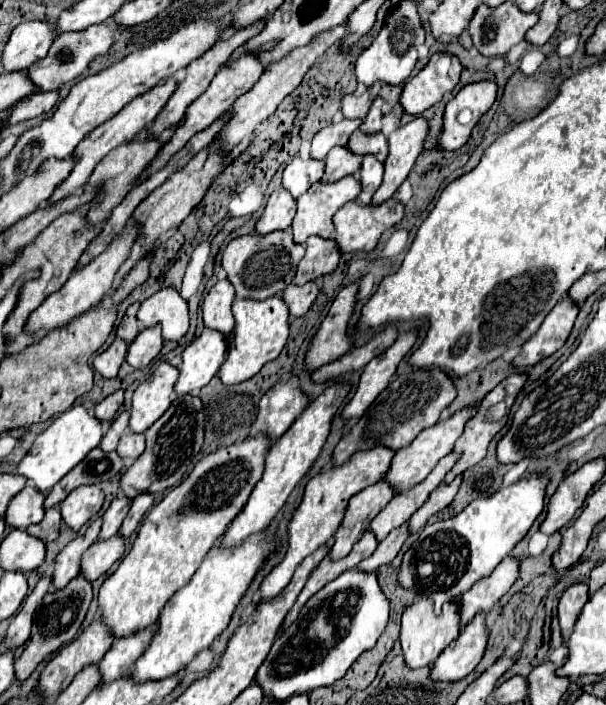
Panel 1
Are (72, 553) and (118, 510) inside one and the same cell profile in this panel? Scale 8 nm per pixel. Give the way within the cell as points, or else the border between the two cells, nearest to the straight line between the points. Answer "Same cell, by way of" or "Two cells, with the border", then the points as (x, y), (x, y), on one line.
Two cells, with the border (98, 539), (99, 534), (101, 533), (101, 528), (103, 527), (102, 517)

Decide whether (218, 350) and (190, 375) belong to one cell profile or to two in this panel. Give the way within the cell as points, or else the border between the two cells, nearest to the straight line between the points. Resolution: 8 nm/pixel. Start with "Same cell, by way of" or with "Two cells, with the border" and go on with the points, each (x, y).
Same cell, by way of (212, 354)

